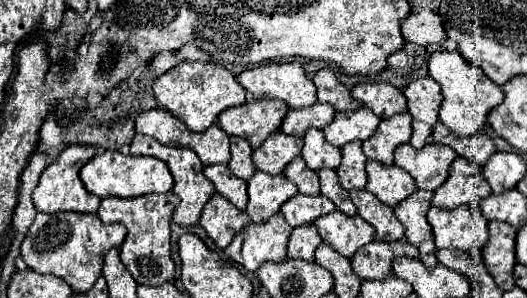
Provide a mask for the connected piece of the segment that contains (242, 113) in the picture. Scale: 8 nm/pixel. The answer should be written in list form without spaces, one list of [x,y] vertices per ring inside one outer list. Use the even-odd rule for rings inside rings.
[[[255,99],[231,109],[225,109],[219,115],[219,127],[227,135],[239,135],[251,143],[253,149],[279,129],[283,115],[289,111],[287,103],[277,99]]]

